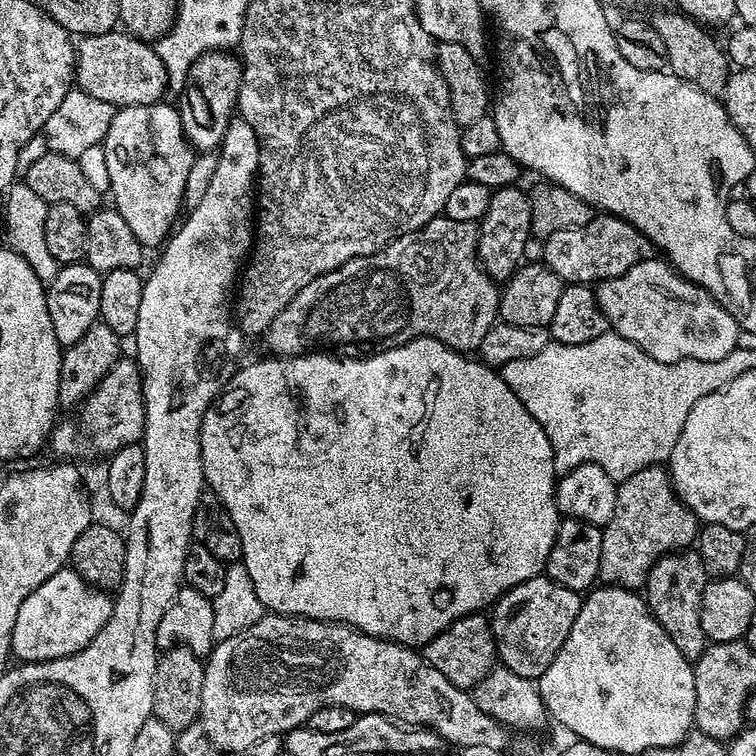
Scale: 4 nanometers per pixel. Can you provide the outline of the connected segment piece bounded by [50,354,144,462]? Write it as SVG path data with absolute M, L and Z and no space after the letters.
M121 355L91 396L79 405L78 411L73 420L61 419L52 430L50 448L60 455L57 457L76 462L79 456L88 456L96 448L98 455L108 458L122 446L141 443L144 439L144 377L140 374L140 365L131 355Z

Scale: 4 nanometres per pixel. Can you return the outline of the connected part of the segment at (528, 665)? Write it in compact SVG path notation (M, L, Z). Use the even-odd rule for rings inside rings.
M547 574L530 578L505 592L490 608L499 663L522 678L539 681L550 662L558 658L558 650L562 650L570 626L574 626L574 618L578 618L581 603L581 593L554 582Z

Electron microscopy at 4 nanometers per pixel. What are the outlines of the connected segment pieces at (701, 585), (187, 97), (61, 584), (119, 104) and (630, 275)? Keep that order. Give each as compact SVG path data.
M685 550L669 552L650 570L642 595L648 601L648 608L658 618L662 630L690 662L694 662L708 649L710 641L702 630L702 594L710 577L702 562L699 551Z
M228 50L204 53L190 66L187 83L182 88L184 105L179 105L178 111L184 137L197 153L215 152L224 141L228 124L238 108L236 99L240 93L243 73L244 65L239 55Z
M65 566L58 569L18 609L12 635L12 656L26 664L37 664L74 655L90 646L102 626L106 626L113 603L113 597L107 591L83 580L75 568Z
M113 30L97 36L85 36L76 49L76 75L78 88L94 98L116 105L117 109L139 104L159 104L165 99L164 91L169 91L167 68L151 43L139 40L124 30Z
M653 258L638 262L638 266L630 266L626 274L618 278L602 280L594 288L598 298L598 306L602 314L606 314L608 327L622 338L634 342L647 356L658 362L677 364L683 360L701 360L702 362L718 362L718 358L726 358L741 343L742 329L737 320L704 289L690 282L681 272L676 271L667 260Z

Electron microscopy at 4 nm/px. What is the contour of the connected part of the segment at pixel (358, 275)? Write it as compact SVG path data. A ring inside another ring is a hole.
M443 214L434 217L430 222L423 224L418 231L407 232L405 236L398 236L395 240L391 240L382 251L375 252L369 256L354 258L342 265L341 268L330 270L326 274L314 278L314 282L302 286L302 290L298 290L298 294L294 294L290 306L286 306L286 310L282 310L282 314L278 314L278 318L274 318L274 322L270 322L267 332L262 337L262 343L272 351L269 353L276 358L281 356L307 356L323 349L320 348L323 344L328 347L325 349L335 350L345 357L363 358L408 344L411 340L417 340L419 336L429 336L438 342L442 342L447 348L454 349L456 352L465 354L475 353L482 346L482 338L486 338L486 334L490 334L490 330L498 322L501 293L497 281L491 280L480 266L480 259L478 258L479 233L479 227L471 220L455 220Z

